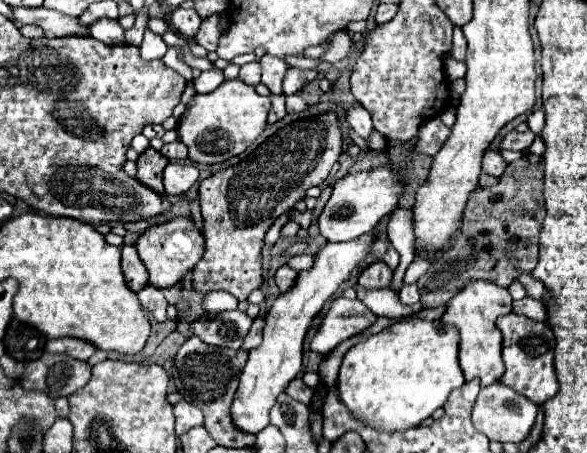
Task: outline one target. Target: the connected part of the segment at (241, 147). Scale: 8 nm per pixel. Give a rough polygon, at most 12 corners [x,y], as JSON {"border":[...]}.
{"border":[[242,80],[196,94],[178,120],[190,160],[220,164],[266,128]]}

